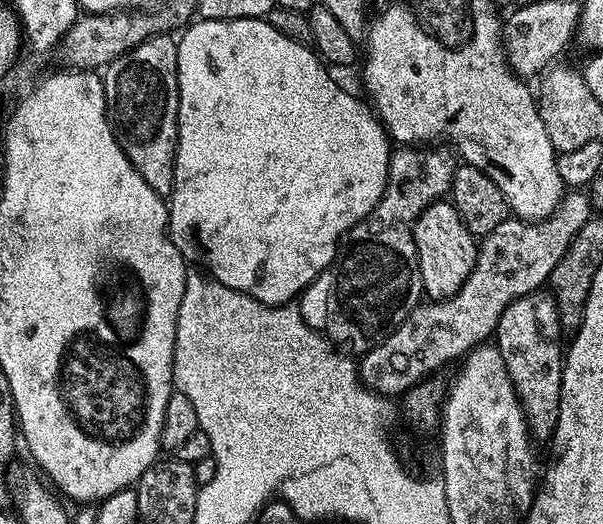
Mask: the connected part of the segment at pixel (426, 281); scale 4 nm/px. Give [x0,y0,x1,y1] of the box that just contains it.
[413,199,478,298]

